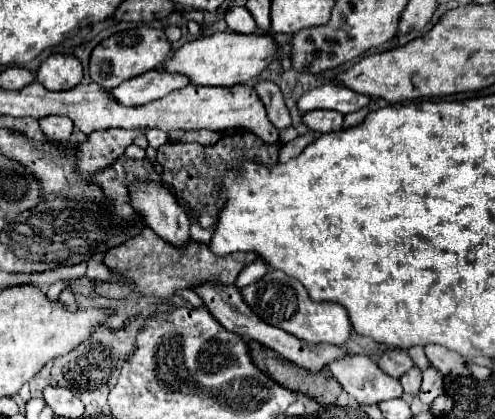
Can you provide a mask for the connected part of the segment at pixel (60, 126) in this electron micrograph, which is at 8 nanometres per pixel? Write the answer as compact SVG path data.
M55 115L39 119L39 127L49 139L55 139L55 141L69 141L73 133L73 123L69 123L69 119L65 117L55 117Z

